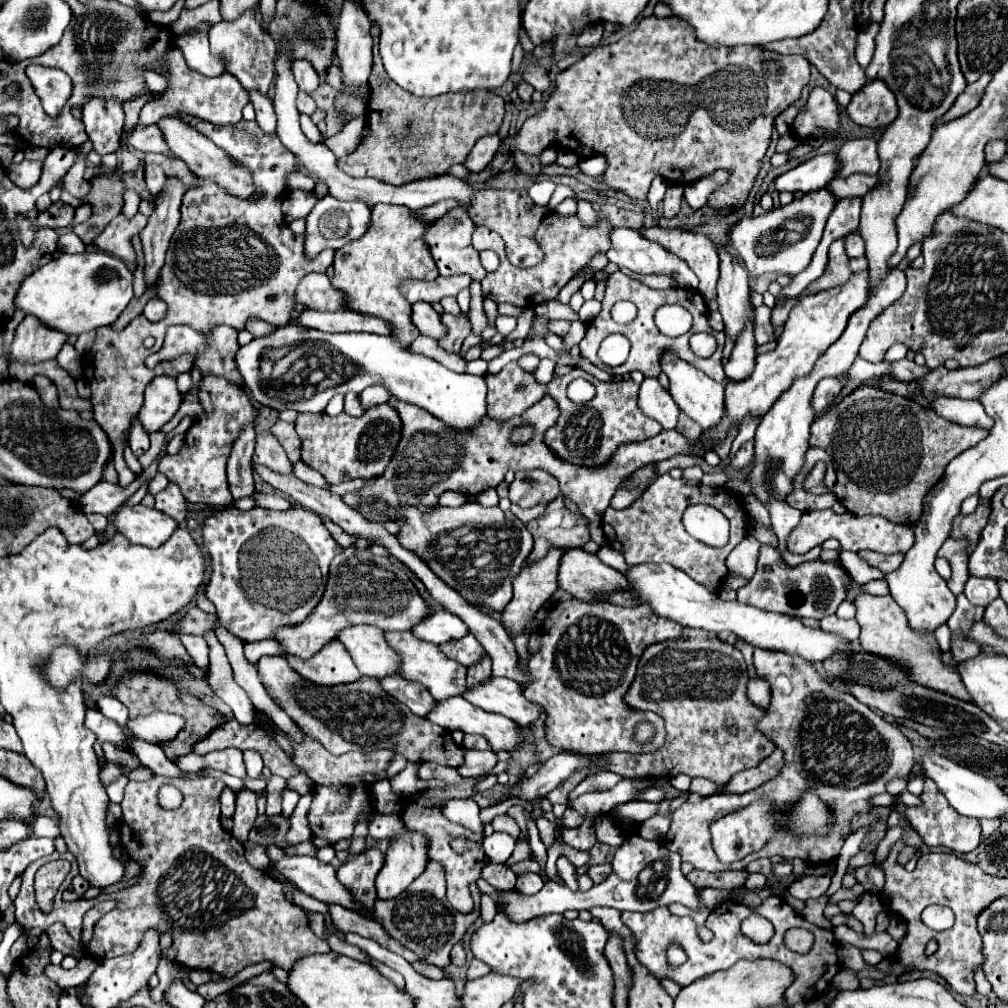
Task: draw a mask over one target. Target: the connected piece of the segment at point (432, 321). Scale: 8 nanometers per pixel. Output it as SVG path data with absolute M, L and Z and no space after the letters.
M427 302L413 304L413 324L417 324L421 334L427 334L427 336L431 336L435 340L445 334L445 326L441 324L439 314Z

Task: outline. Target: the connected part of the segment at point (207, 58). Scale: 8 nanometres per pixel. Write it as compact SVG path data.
M199 24L197 30L177 36L175 44L183 50L183 56L185 56L189 68L193 68L195 72L205 74L205 76L219 76L219 74L223 74L223 62L219 58L211 56L205 30L207 30L207 26Z

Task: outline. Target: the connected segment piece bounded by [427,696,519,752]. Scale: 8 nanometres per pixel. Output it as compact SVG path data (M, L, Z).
M453 696L449 700L437 702L437 708L429 712L429 718L433 724L441 724L445 730L461 730L471 734L481 734L487 738L491 748L495 752L499 750L513 750L519 742L517 724L501 714L485 712L483 708L477 708L469 704L463 696Z

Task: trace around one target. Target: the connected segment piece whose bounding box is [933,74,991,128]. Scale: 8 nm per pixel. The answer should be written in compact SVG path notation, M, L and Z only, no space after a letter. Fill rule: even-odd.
M985 74L985 76L981 76L977 82L969 84L969 86L965 88L965 92L953 102L953 106L949 108L949 112L945 112L945 116L941 116L941 120L937 120L937 124L935 124L933 128L937 128L937 126L943 124L943 122L955 120L955 118L963 116L965 112L973 110L973 108L979 104L979 100L981 100L981 96L983 96L983 90L985 90L985 86L989 84L989 80L991 80L991 74Z

